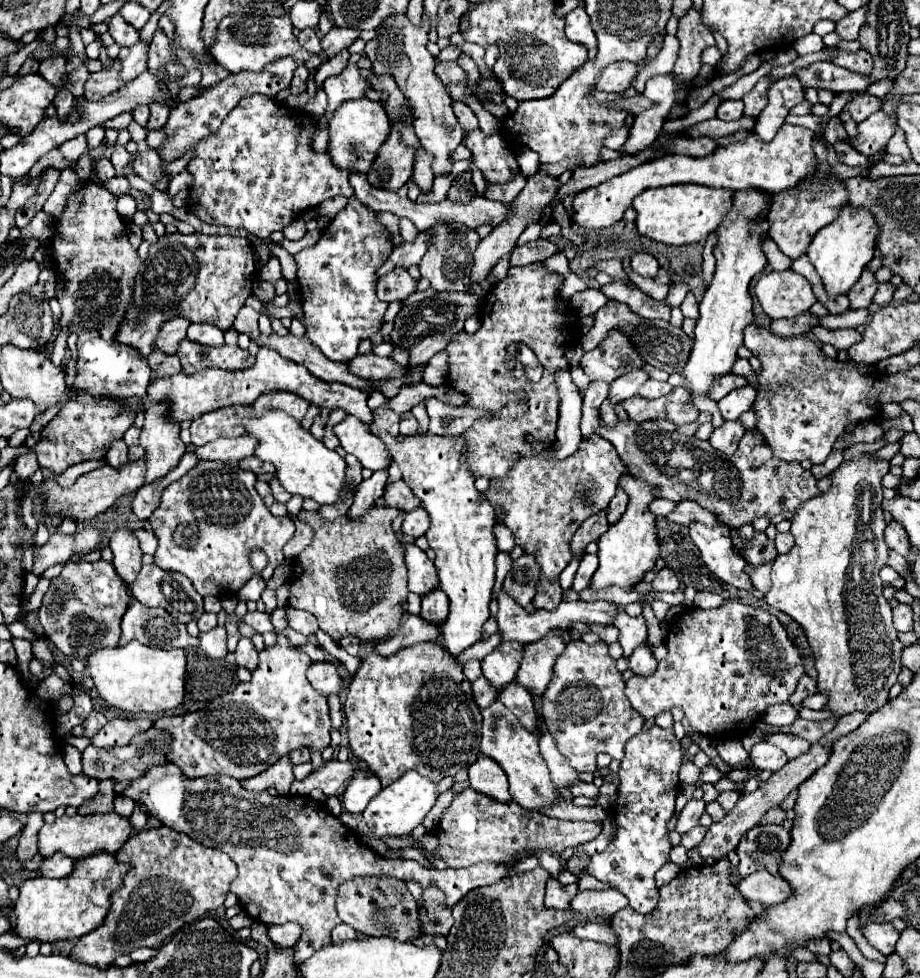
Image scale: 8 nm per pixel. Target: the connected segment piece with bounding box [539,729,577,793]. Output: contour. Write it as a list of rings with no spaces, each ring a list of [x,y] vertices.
[[[543,729],[539,735],[539,747],[541,747],[541,755],[551,771],[551,779],[557,787],[557,791],[561,793],[561,789],[567,785],[571,787],[573,781],[577,781],[577,771],[573,771],[573,767],[569,765],[569,759],[565,759],[559,751],[557,745],[553,743],[553,737],[549,737],[549,733]]]

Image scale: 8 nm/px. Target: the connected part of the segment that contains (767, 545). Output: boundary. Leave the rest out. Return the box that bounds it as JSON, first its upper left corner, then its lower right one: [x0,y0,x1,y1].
[733,531,777,565]

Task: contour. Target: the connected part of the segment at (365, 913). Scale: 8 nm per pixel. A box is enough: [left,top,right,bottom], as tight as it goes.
[337,877,419,941]

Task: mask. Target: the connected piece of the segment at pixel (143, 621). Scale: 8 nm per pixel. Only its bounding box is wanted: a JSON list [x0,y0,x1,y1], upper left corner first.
[119,599,199,649]

